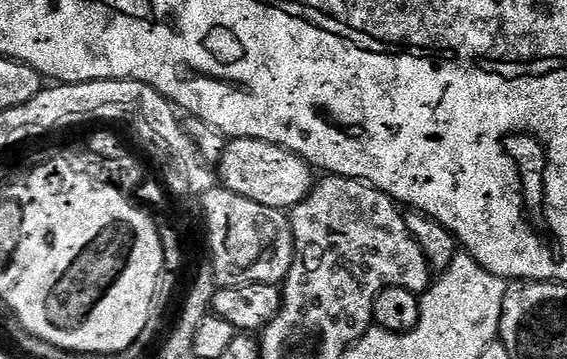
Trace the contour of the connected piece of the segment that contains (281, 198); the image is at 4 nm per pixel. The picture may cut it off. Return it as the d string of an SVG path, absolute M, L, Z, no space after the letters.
M249 137L231 138L218 164L218 181L223 188L234 191L234 195L242 195L242 199L254 199L254 203L262 203L262 207L285 211L308 200L314 189L312 176L312 166L298 154L274 143Z

